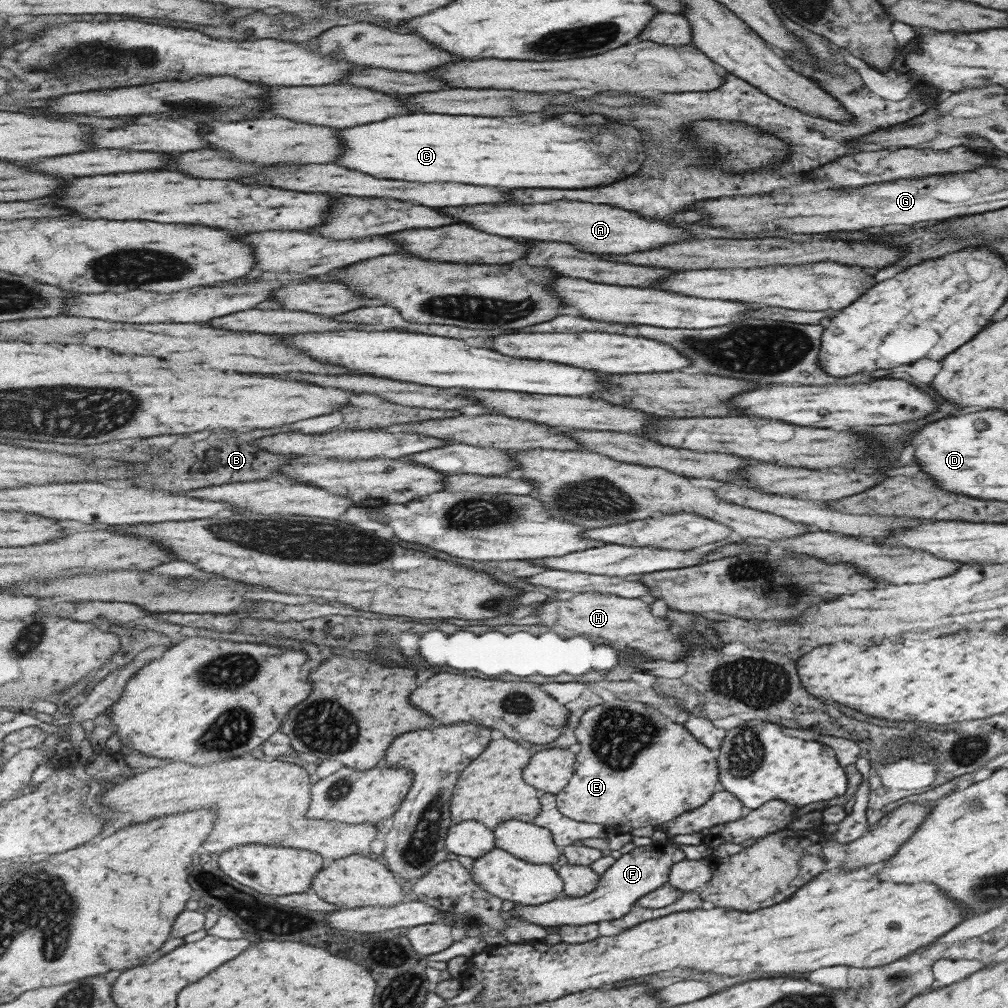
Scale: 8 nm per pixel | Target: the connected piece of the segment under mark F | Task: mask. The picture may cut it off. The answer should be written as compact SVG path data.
M667 840L664 842L652 841L651 844L642 847L635 843L632 850L620 855L604 871L599 877L599 886L589 895L578 898L563 895L559 899L543 904L513 904L508 906L506 915L542 927L583 926L598 923L601 920L612 921L625 916L637 898L642 898L645 894L665 885L670 866L683 859L683 852Z

